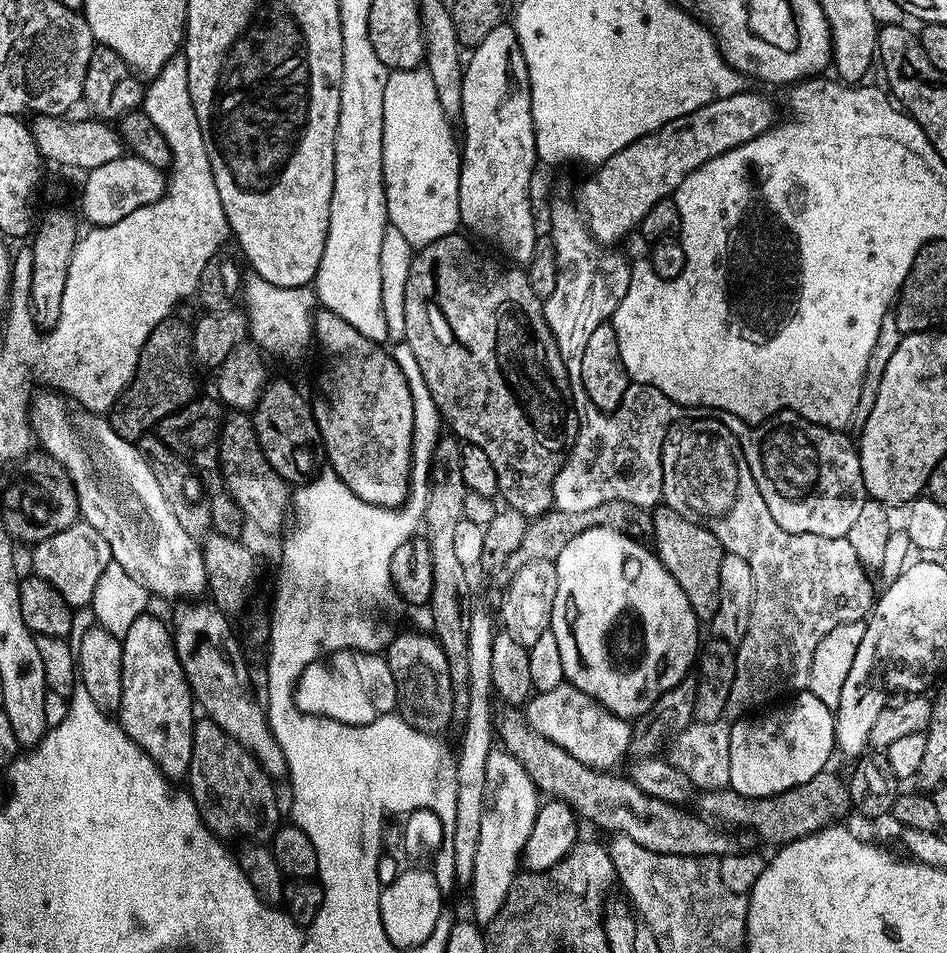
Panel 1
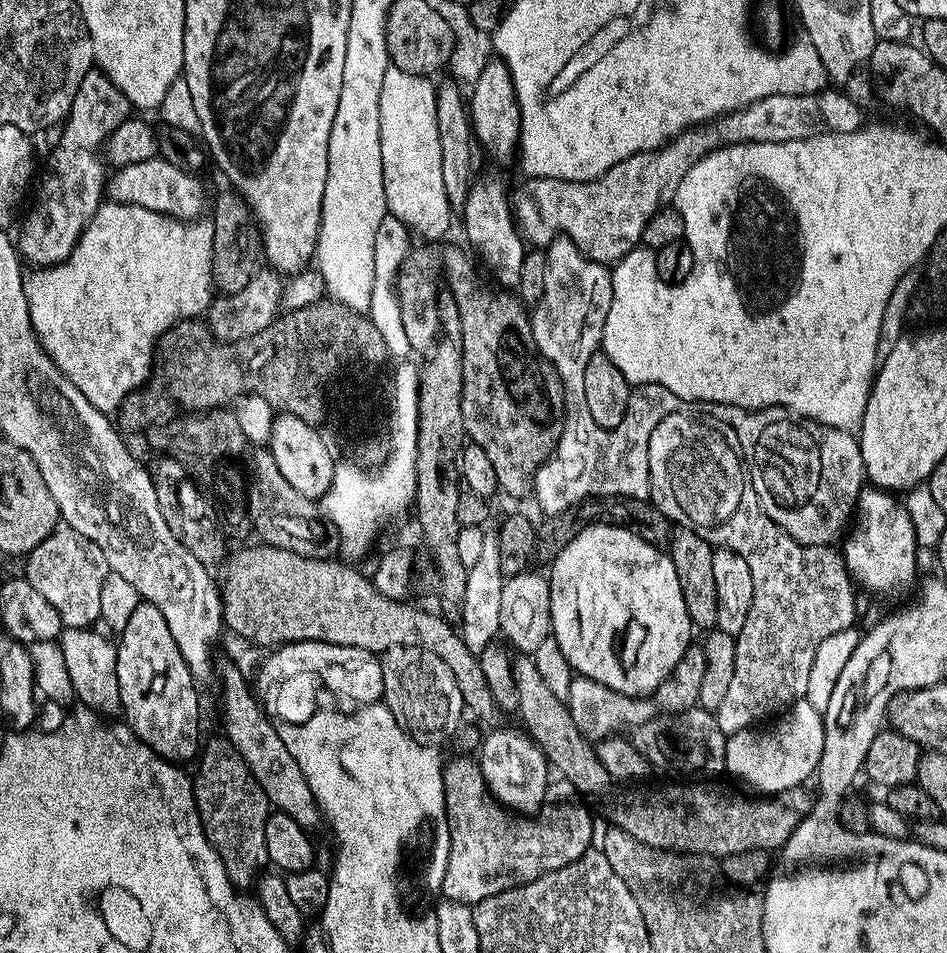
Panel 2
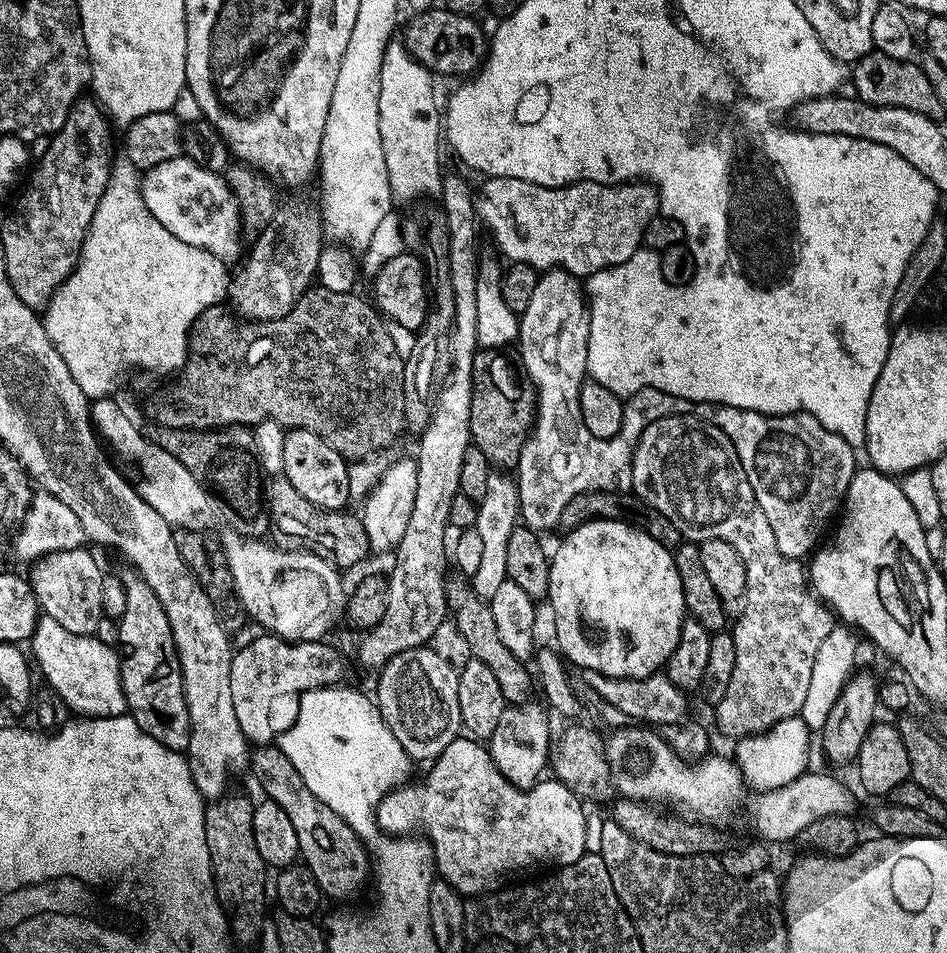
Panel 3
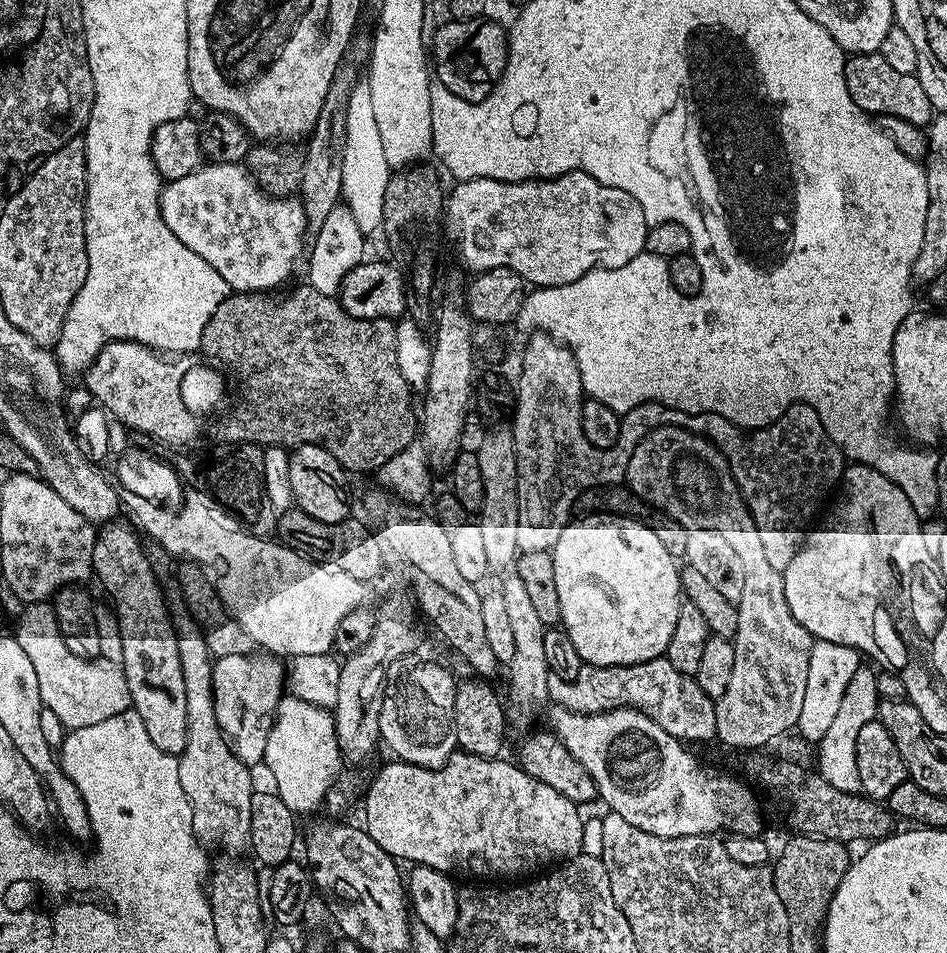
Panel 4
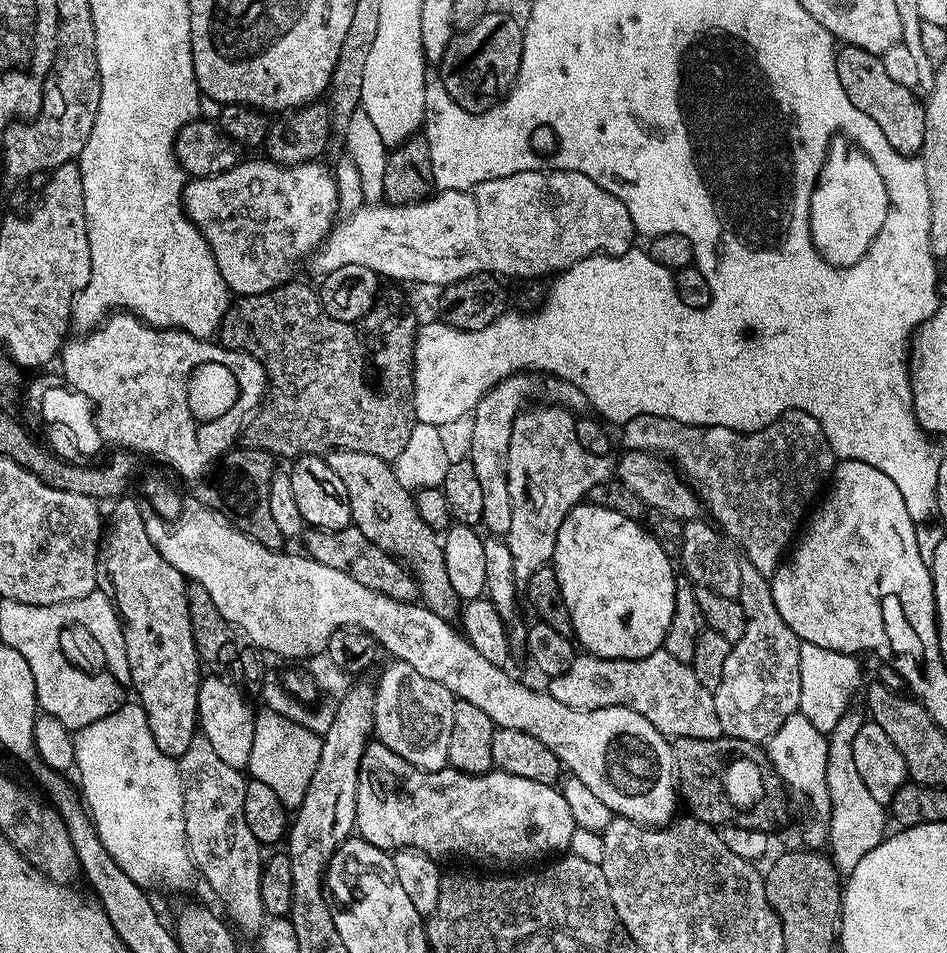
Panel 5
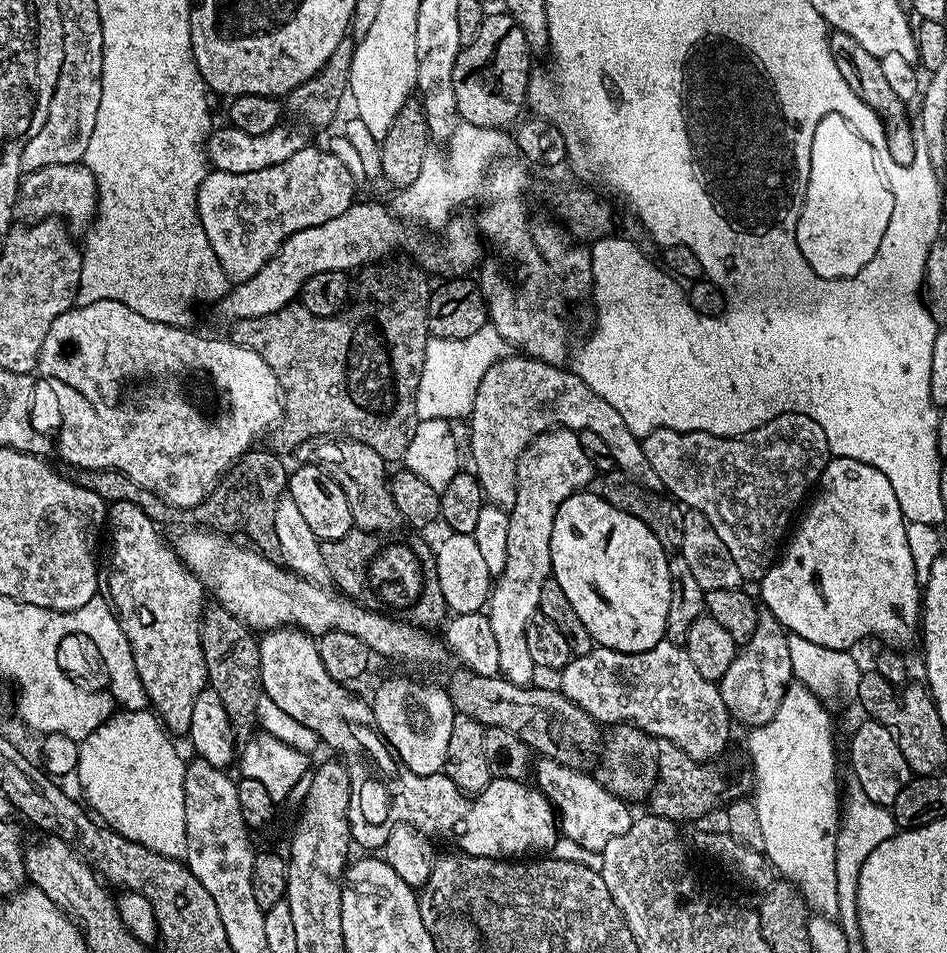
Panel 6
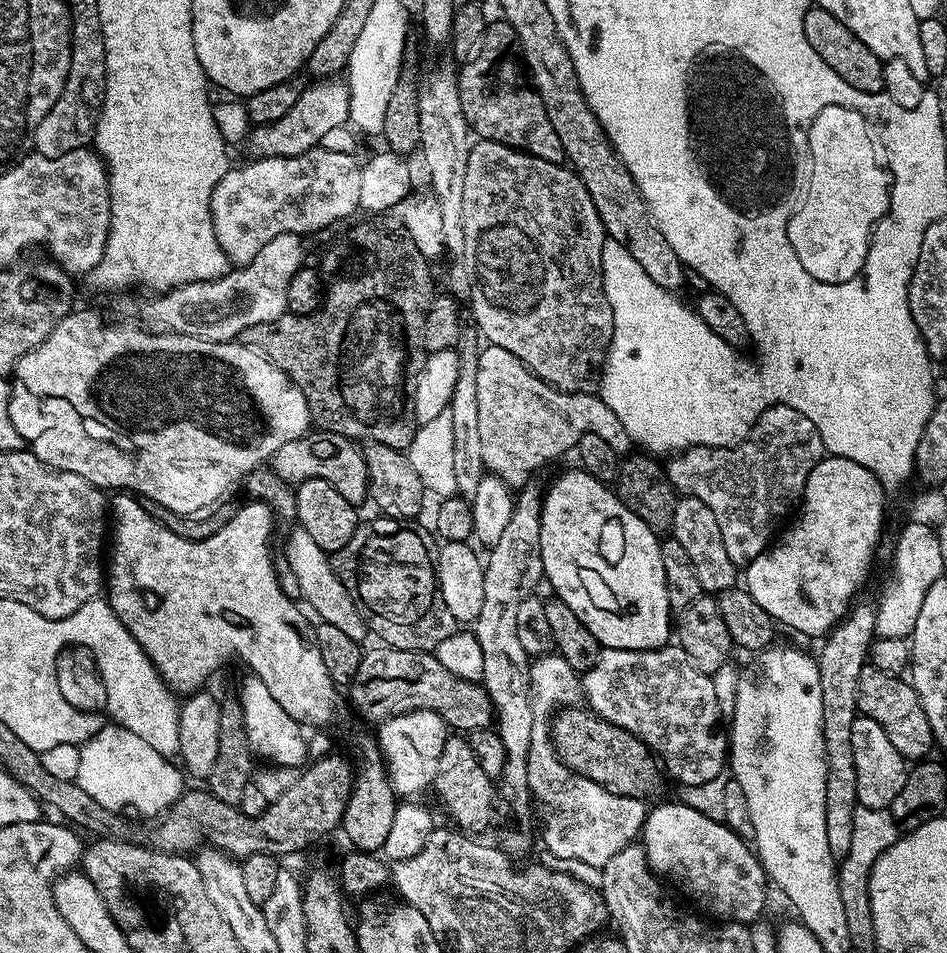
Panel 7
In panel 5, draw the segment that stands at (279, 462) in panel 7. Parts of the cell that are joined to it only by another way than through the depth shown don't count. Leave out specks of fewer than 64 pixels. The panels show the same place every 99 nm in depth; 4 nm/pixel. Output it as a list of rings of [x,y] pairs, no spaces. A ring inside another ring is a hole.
[[[345,448],[329,451],[326,459],[330,470],[334,470],[334,474],[342,478],[342,486],[346,486],[354,527],[362,530],[372,544],[377,544],[407,565],[416,577],[418,596],[425,608],[446,621],[455,621],[455,616],[457,619],[462,612],[462,599],[450,584],[441,537],[433,528],[426,526],[422,514],[418,514],[416,509],[415,495],[402,486],[402,482],[398,482],[391,463],[374,458],[374,454],[362,454]]]

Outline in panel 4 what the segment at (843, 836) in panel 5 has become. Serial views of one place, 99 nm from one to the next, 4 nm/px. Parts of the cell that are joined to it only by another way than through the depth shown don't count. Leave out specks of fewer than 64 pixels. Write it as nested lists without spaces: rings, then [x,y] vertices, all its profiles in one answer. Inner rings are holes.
[[[868,666],[854,670],[854,678],[850,678],[850,686],[846,686],[846,694],[842,694],[842,703],[838,705],[837,716],[830,721],[826,735],[818,741],[820,748],[818,771],[822,778],[826,778],[826,782],[830,782],[830,786],[834,786],[834,790],[855,794],[860,792],[856,753],[858,733],[862,731],[862,726],[866,726],[866,722],[877,719],[880,702],[880,695],[876,689],[876,672]]]

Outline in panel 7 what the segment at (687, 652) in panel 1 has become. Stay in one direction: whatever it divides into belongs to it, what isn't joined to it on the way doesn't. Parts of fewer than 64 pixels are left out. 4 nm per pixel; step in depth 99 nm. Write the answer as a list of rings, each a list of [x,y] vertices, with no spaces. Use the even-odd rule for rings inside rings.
[[[575,470],[576,472],[564,472],[552,485],[549,486],[548,492],[543,493],[540,501],[540,549],[542,550],[542,566],[544,567],[544,580],[553,588],[555,595],[562,602],[566,602],[566,606],[570,606],[570,610],[574,610],[574,614],[578,614],[581,622],[590,630],[590,634],[594,634],[594,638],[604,648],[621,648],[622,650],[654,650],[655,648],[665,647],[669,643],[668,635],[674,632],[674,613],[670,610],[670,598],[666,594],[666,570],[662,570],[662,554],[660,553],[660,540],[657,533],[650,530],[650,526],[646,526],[646,522],[642,522],[642,518],[638,518],[638,514],[631,512],[616,495],[615,491],[605,481],[594,478],[589,472],[583,470]]]

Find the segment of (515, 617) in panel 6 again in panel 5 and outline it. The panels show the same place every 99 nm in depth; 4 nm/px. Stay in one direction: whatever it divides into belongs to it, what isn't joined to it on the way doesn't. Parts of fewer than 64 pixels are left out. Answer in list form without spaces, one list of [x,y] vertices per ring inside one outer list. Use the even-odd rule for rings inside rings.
[[[548,402],[545,405],[545,408],[532,406],[521,411],[512,424],[512,433],[508,439],[508,485],[512,503],[512,521],[506,539],[510,546],[510,554],[514,558],[514,570],[520,578],[533,576],[538,569],[551,561],[558,530],[566,514],[587,497],[591,488],[598,486],[603,480],[613,479],[614,476],[614,464],[613,461],[611,464],[608,456],[590,454],[590,450],[586,450],[582,442],[578,442],[577,417],[569,409],[555,402]]]

